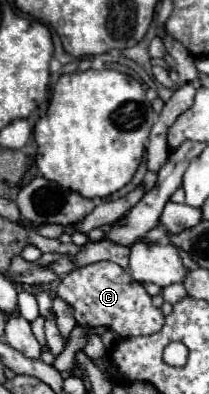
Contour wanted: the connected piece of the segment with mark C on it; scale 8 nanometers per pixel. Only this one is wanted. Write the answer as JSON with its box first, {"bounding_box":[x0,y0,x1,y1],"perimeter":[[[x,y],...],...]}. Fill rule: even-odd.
{"bounding_box":[56,260,164,336],"perimeter":[[[110,260],[88,264],[72,270],[58,286],[56,294],[74,308],[74,318],[78,324],[90,326],[110,326],[116,334],[142,336],[154,334],[164,326],[164,314],[152,304],[152,298],[140,282],[136,282],[128,270],[120,268]]]}

